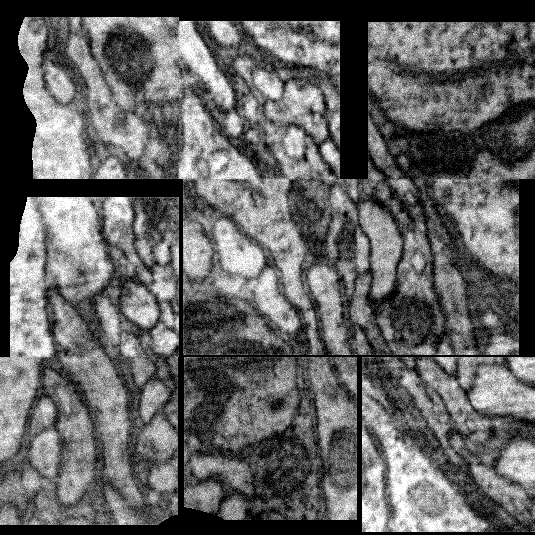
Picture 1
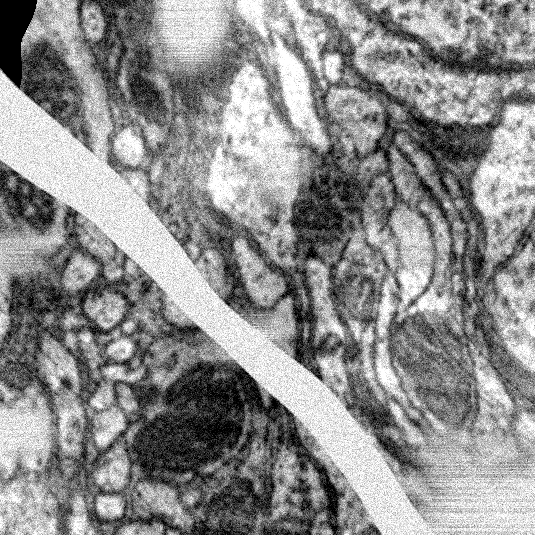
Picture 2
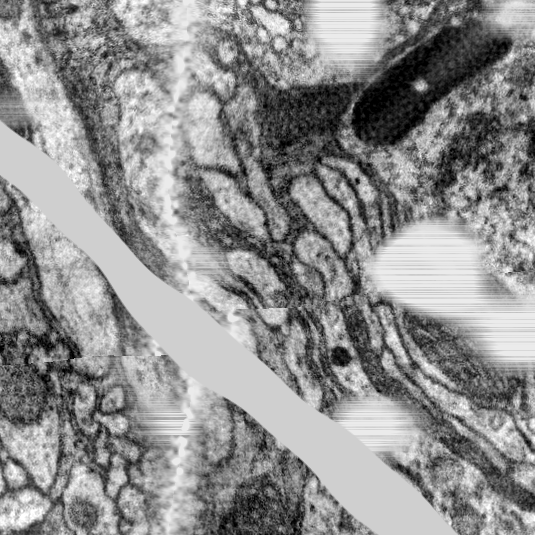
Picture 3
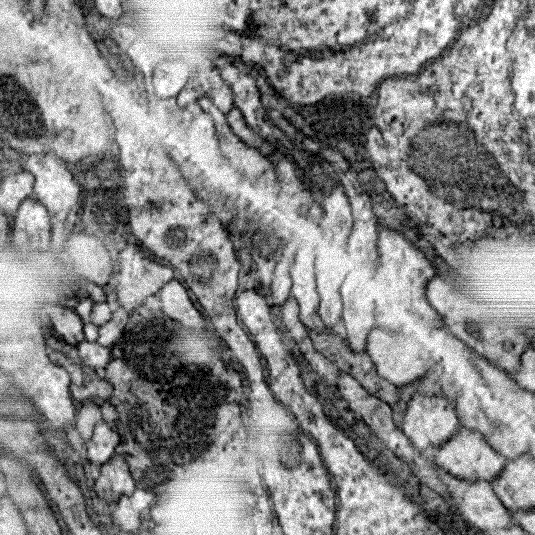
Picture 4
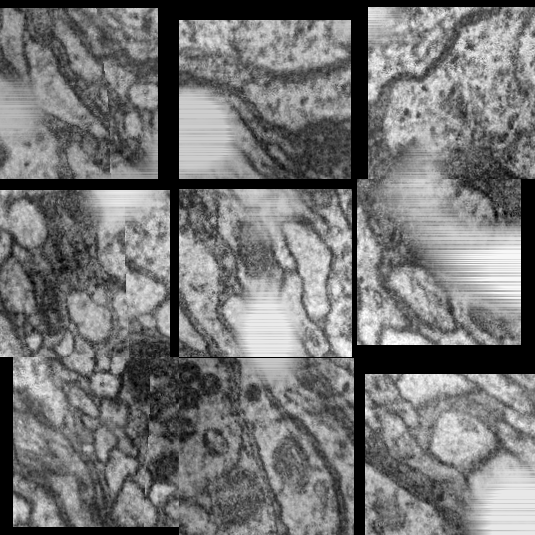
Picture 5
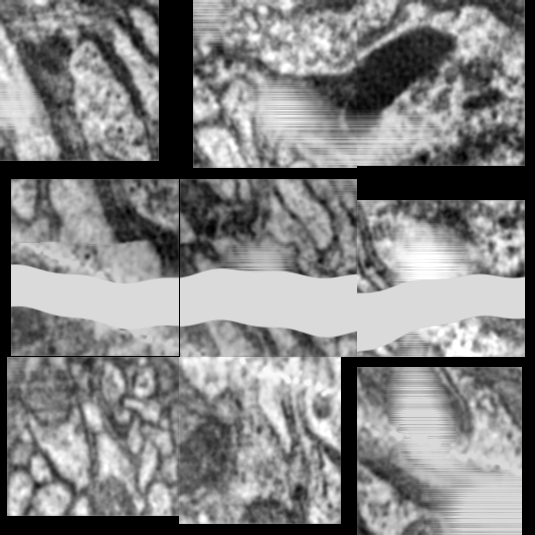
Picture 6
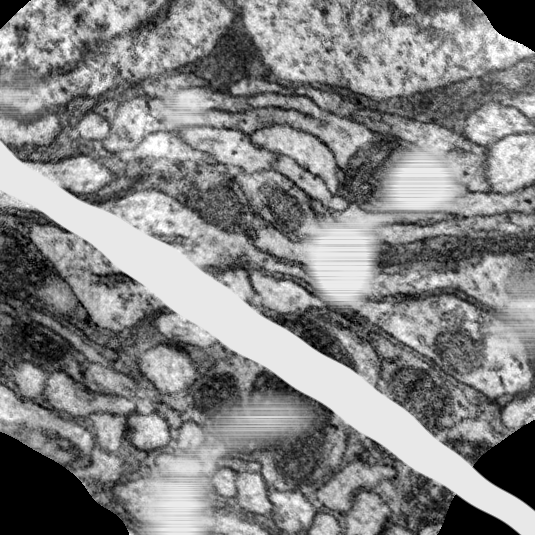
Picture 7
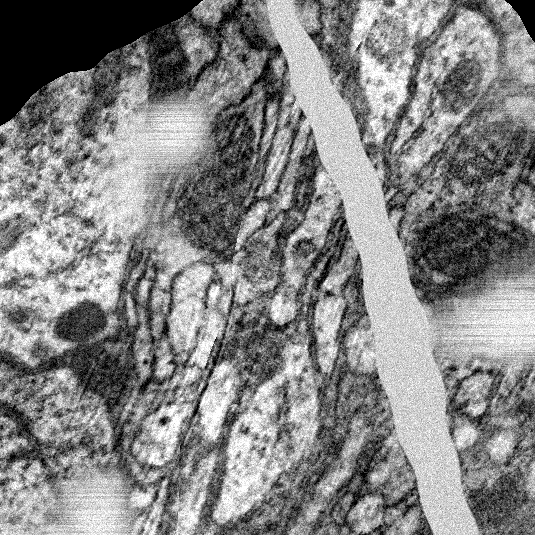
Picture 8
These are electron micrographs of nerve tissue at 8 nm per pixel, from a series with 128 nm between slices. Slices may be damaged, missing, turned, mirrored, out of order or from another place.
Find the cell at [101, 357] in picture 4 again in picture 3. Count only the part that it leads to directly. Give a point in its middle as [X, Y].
[115, 401]

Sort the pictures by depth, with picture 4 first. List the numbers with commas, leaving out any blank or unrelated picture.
4, 5, 1, 7, 2, 8, 6, 3

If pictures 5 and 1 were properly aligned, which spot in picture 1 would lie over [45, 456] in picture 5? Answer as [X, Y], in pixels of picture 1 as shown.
[83, 369]

